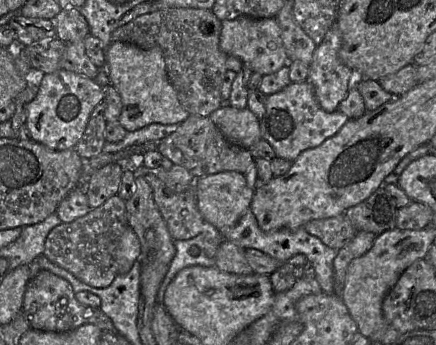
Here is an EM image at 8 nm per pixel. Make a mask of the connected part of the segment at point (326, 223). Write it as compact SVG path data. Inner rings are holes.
M345 214L308 221L304 228L309 234L336 250L346 246L357 234L357 230Z

